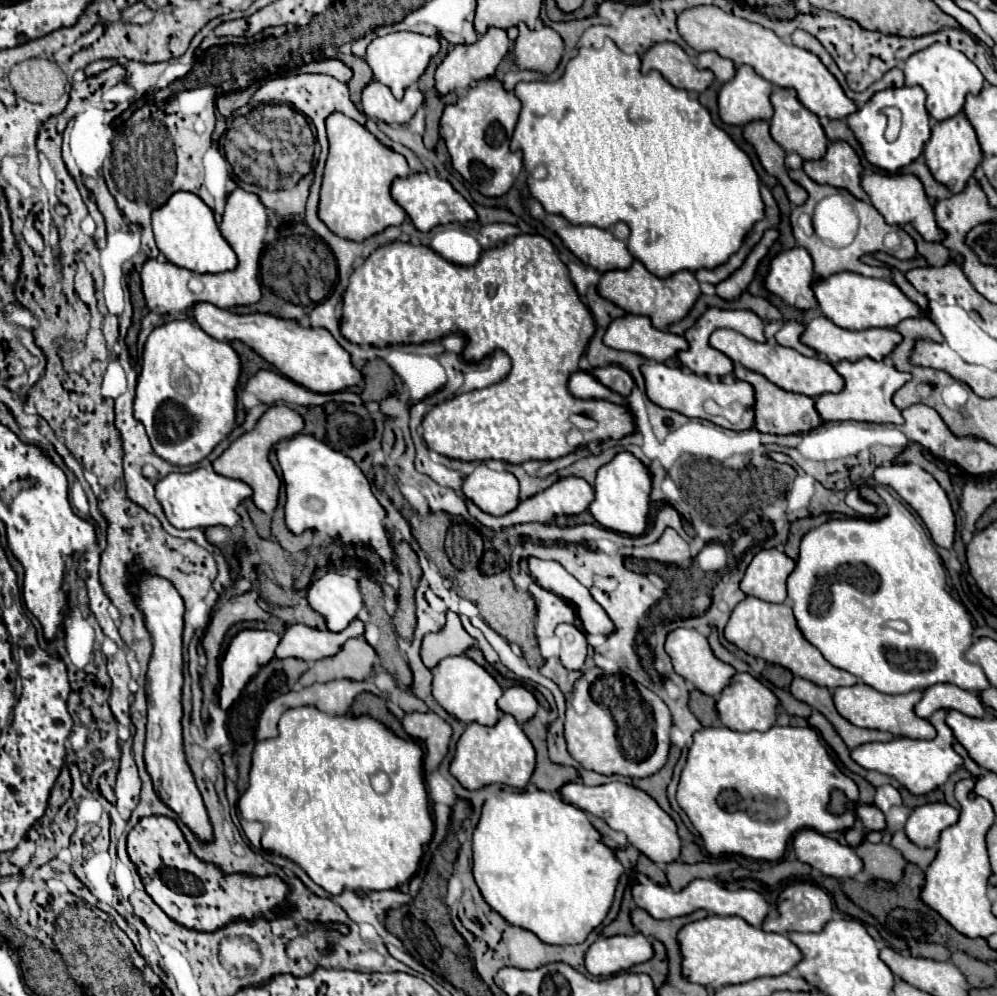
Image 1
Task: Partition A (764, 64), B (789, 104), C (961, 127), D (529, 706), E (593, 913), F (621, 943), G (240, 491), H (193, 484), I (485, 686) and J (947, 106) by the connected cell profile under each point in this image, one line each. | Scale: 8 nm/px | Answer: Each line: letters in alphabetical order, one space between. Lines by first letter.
A
B
C
D
E
F
G H
I
J

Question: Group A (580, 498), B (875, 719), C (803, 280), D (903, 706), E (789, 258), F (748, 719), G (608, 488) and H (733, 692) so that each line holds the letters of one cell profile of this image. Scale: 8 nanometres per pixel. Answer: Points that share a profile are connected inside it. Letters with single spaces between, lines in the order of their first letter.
A
B D
C E
F H
G

